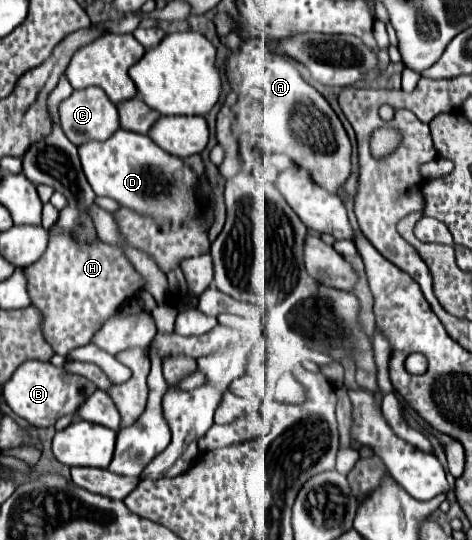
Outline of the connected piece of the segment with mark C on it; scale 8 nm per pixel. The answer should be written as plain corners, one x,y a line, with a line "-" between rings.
101,88
73,90
73,94
59,104
59,124
65,132
65,136
75,146
81,146
91,140
107,140
107,138
111,138
111,134
115,134
121,128
117,106
107,98
107,94

